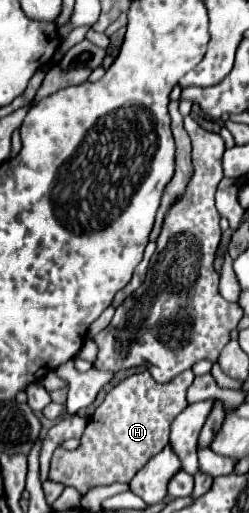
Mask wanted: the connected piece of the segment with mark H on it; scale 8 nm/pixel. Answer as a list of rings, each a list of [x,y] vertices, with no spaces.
[[[147,370],[125,378],[107,394],[105,402],[95,410],[81,436],[79,448],[55,448],[49,480],[73,486],[81,494],[99,484],[129,482],[137,474],[137,470],[141,470],[149,462],[149,458],[153,458],[167,446],[171,422],[187,408],[185,392],[191,386],[193,378],[193,370],[187,370],[179,374],[179,378],[173,378],[165,384],[155,382],[151,374],[147,374]]]

